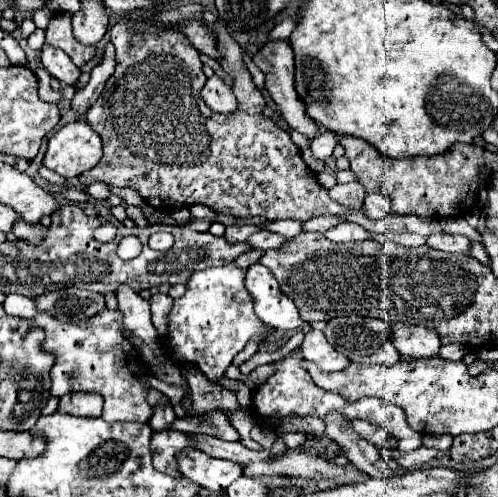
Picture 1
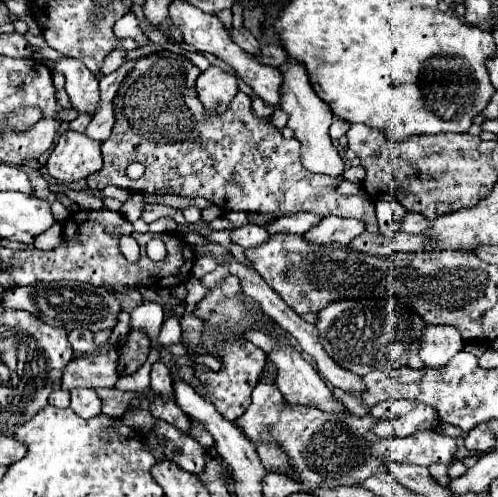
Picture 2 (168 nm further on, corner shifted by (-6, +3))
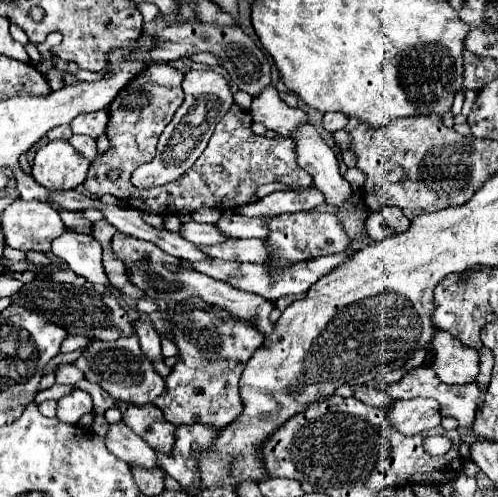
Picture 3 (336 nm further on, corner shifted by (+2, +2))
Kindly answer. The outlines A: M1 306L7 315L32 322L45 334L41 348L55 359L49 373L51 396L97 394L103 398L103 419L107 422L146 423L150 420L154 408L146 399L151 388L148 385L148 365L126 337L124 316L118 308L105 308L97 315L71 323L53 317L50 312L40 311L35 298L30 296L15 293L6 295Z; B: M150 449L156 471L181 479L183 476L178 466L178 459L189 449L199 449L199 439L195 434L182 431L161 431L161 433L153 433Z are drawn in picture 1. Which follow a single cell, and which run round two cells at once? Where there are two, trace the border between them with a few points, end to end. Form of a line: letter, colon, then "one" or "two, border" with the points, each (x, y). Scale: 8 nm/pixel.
A: one
B: one

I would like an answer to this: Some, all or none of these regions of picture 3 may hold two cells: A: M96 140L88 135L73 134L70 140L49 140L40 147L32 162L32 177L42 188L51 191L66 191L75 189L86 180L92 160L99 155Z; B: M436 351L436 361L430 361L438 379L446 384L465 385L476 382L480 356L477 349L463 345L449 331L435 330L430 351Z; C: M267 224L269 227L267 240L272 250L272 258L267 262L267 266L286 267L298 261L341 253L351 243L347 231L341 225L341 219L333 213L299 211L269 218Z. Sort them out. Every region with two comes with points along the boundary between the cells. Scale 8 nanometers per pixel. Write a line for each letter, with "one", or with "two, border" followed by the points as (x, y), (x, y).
A: two, border (69, 140), (79, 152), (90, 162)
B: one
C: one

